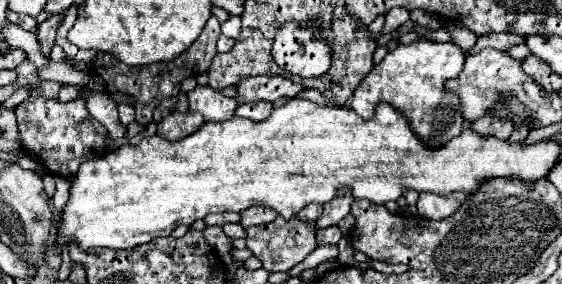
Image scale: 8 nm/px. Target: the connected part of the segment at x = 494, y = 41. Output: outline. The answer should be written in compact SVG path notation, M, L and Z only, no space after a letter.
M487 34L487 36L479 36L477 44L473 46L471 52L481 52L485 48L493 48L493 50L507 50L515 44L521 44L525 38L517 36L517 34Z

